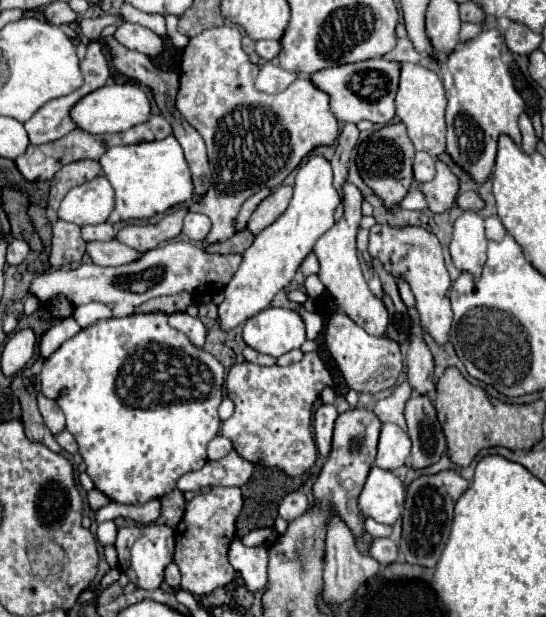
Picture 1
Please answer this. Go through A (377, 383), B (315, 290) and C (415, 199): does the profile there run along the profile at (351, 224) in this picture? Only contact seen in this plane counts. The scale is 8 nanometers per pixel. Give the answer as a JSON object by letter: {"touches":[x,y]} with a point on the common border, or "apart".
{"A":{"touches":[358,324]},"B":{"touches":[321,282]},"C":"apart"}

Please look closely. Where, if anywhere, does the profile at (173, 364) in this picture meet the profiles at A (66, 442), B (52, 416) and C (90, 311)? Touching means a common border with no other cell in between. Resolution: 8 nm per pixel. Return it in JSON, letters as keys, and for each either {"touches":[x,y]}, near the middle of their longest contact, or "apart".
{"A":{"touches":[74,438]},"B":{"touches":[58,407]},"C":{"touches":[95,321]}}

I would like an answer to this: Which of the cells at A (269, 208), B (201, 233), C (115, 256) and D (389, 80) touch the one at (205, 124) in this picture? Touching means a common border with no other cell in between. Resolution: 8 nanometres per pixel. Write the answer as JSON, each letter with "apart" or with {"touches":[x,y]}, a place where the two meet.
{"A":{"touches":[279,185]},"B":{"touches":[200,213]},"C":{"touches":[136,248]},"D":{"touches":[327,98]}}

